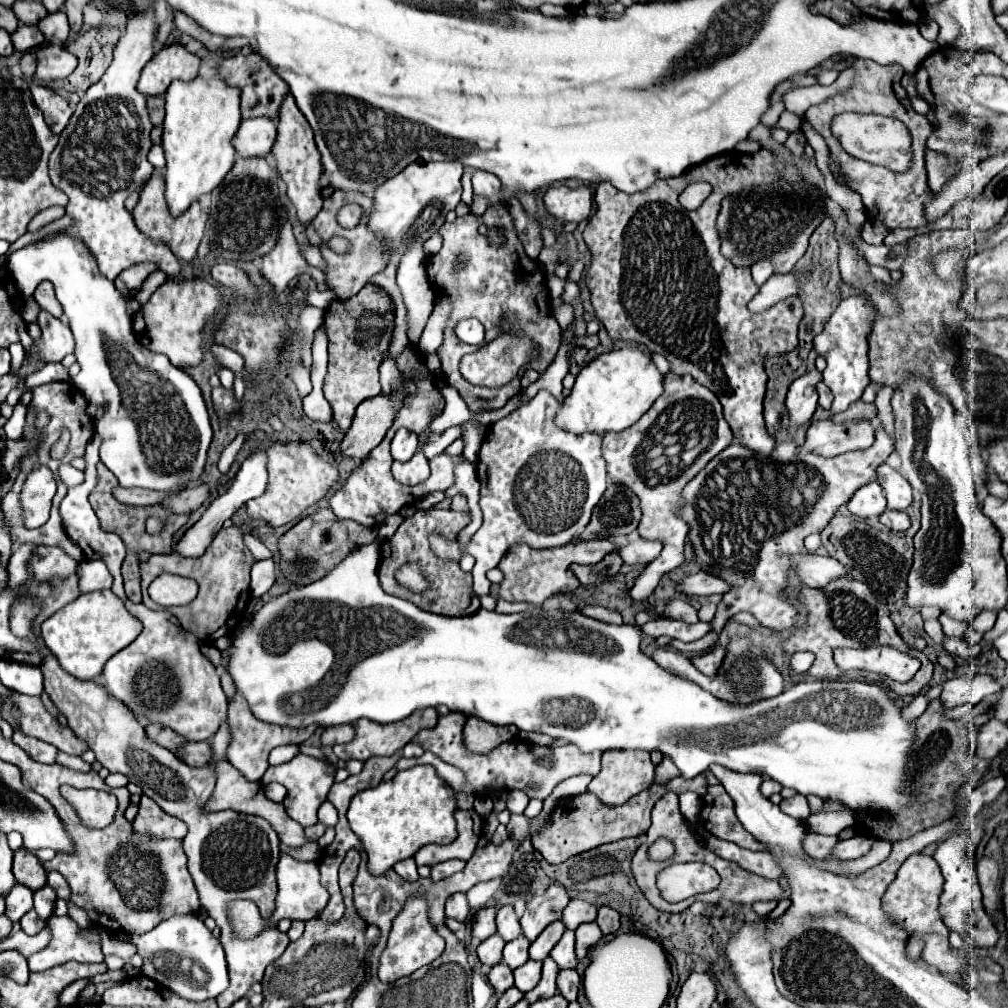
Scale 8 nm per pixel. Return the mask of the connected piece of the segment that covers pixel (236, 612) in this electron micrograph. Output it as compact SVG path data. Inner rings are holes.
M238 527L222 529L214 537L212 545L206 549L206 553L202 557L184 558L177 553L150 555L150 559L142 563L142 603L148 609L158 609L158 605L154 601L150 601L146 589L160 573L172 573L172 575L190 577L190 579L198 581L200 591L198 591L196 599L186 607L168 607L168 611L178 617L184 631L194 633L198 639L214 641L222 635L232 633L238 627L238 623L244 619L246 603L250 599L250 589L248 589L250 587L250 567L254 565L254 561L256 559L246 549L246 545L242 541L242 531Z

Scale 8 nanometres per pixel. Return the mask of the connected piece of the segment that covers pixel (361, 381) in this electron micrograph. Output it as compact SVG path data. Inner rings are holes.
M366 285L354 297L334 301L326 311L326 333L328 333L328 373L324 377L324 397L332 405L334 423L340 431L348 431L356 407L380 393L378 367L382 363L382 353L388 349L394 329L394 311L390 299L374 287Z

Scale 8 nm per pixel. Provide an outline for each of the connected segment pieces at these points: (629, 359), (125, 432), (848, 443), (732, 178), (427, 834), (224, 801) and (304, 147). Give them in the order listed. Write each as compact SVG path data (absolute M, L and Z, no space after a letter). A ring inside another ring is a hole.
M624 347L618 351L604 353L590 361L576 377L570 395L558 409L556 425L574 435L598 433L606 435L610 431L622 431L634 425L662 395L664 375L654 367L650 357L638 347Z
M70 235L46 237L44 241L14 251L8 259L8 269L24 297L30 297L40 281L52 281L76 339L74 355L78 359L80 373L72 377L72 383L78 391L82 391L88 403L104 409L104 415L94 419L94 435L102 439L100 459L116 475L118 483L122 487L142 487L164 493L194 485L204 475L206 453L212 441L212 427L202 391L196 381L184 369L174 367L166 355L152 353L138 343L132 329L132 317L126 313L124 295L110 279L100 275L96 259L90 255L86 245L78 237Z
M830 419L824 421L812 421L808 431L806 431L806 443L804 443L804 451L812 451L818 453L822 457L836 457L848 451L856 451L856 449L866 449L874 443L874 423L872 421L846 421L846 423L832 423Z
M758 149L756 153L738 153L738 151L728 151L728 153L722 153L722 155L716 155L714 159L708 159L706 163L700 163L698 167L690 167L688 171L684 171L680 177L672 177L672 179L658 179L658 183L654 183L650 189L646 191L638 191L634 195L626 195L622 191L618 191L614 185L610 183L600 183L596 187L596 203L598 203L598 209L592 217L592 221L588 221L586 229L584 229L584 241L592 253L592 263L586 271L586 287L590 291L590 303L594 307L594 313L596 317L602 321L604 329L608 331L608 335L612 339L618 339L618 341L626 341L626 343L634 343L634 345L642 345L646 347L648 351L652 353L662 353L668 363L670 363L670 371L676 373L676 375L692 375L700 385L708 387L710 391L714 391L714 395L718 395L720 403L722 403L722 413L724 413L724 419L728 421L730 429L732 429L732 435L734 439L738 439L744 447L748 447L750 451L756 451L756 453L762 453L762 455L770 455L772 449L774 449L774 439L768 435L766 427L764 427L764 417L762 417L762 401L764 401L764 393L766 393L766 371L764 371L764 365L762 365L762 359L768 355L768 353L786 353L786 351L792 351L796 345L798 345L798 323L802 319L802 301L798 297L788 297L780 303L776 303L774 307L770 307L768 311L764 313L750 313L748 311L748 301L758 293L758 285L752 281L750 277L750 267L734 267L728 259L722 257L720 253L720 239L718 239L718 231L716 231L716 215L720 211L720 201L726 197L726 195L734 195L734 193L740 193L742 189L748 189L748 187L754 187L754 185L764 185L764 183L774 183L778 179L778 173L774 171L774 159L772 159L772 153L768 149ZM694 181L706 181L712 185L712 193L708 195L708 199L694 211L686 211L680 203L678 203L678 195Z
M416 765L396 773L388 783L360 791L350 803L348 821L368 855L368 871L378 877L390 871L394 863L412 857L422 845L452 843L456 839L454 811L456 793L452 787L446 787L432 765Z
M218 761L214 765L214 771L216 771L216 787L214 787L214 793L212 797L206 801L204 805L204 811L206 813L212 813L212 811L224 811L224 809L232 809L232 811L238 811L238 813L248 813L248 815L258 815L262 819L266 819L272 829L278 833L278 839L280 843L288 845L288 847L302 847L304 843L308 843L304 839L304 829L294 823L288 815L286 815L286 809L282 803L274 803L266 797L266 793L260 789L264 787L260 781L248 781L244 775L240 775L238 771L234 771L234 767L228 763L228 761Z
M292 95L286 97L280 109L280 121L278 121L278 137L272 147L272 153L278 163L278 175L284 179L288 187L288 197L296 209L296 215L302 225L312 223L314 215L322 209L322 195L320 195L320 175L322 175L322 163L320 163L320 153L314 143L314 133L312 127L308 125L306 117L300 113L296 107L296 101Z

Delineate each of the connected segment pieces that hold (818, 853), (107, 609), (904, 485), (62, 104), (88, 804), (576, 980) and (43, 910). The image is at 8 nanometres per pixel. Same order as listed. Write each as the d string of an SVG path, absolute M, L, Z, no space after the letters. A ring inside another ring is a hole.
M806 833L806 839L802 839L802 847L810 857L816 859L834 859L832 847L838 841L838 837L826 837L826 835L818 835L818 833Z
M102 589L84 593L76 601L58 609L40 625L40 631L46 647L54 653L60 667L70 675L88 681L102 673L106 659L116 655L122 647L128 647L128 643L140 635L142 623L126 611L124 603L110 589Z
M882 465L882 467L878 467L878 481L884 487L884 495L888 499L888 509L906 511L906 507L912 503L912 487L910 487L908 479L904 479L890 465Z
M30 85L30 91L34 97L34 103L44 113L44 121L48 123L50 131L60 135L72 117L72 109L70 109L68 101L62 99L52 89L42 87L42 85Z
M62 787L60 795L74 807L80 823L86 827L106 827L112 823L117 809L117 798L94 789Z
M576 969L560 971L560 975L558 975L558 991L562 993L562 997L566 1001L574 1001L576 999L578 985L580 985L580 977L578 977Z
M44 885L40 891L34 893L34 911L38 913L40 919L48 919L54 913L54 903L56 903L56 893L52 887Z

